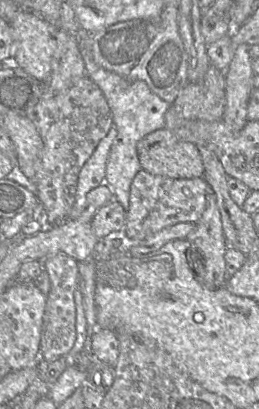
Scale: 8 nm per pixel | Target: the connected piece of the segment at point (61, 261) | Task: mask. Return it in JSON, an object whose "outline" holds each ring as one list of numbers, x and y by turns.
{"outline":[[57,253,45,258,44,269,49,277,50,290,44,314,40,343,40,359,43,363,51,363,66,356,73,348,76,337,76,306,74,293,79,285,78,261,64,254]]}

